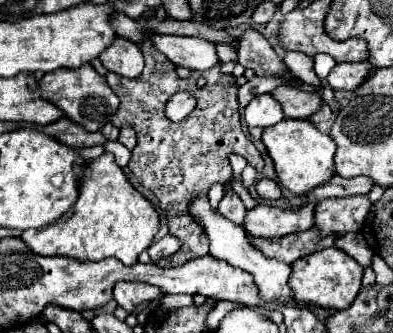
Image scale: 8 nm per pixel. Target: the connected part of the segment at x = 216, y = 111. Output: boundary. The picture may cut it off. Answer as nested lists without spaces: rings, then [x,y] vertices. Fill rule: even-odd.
[[[146,38],[146,42],[142,44],[142,54],[146,60],[142,76],[122,78],[112,72],[108,74],[108,84],[120,98],[120,106],[112,116],[112,124],[118,128],[130,126],[138,136],[138,146],[132,150],[132,160],[128,168],[142,182],[142,186],[154,192],[154,196],[160,202],[160,208],[168,216],[170,234],[180,238],[184,244],[184,250],[176,252],[176,256],[156,262],[158,266],[174,268],[186,264],[192,258],[200,258],[208,254],[208,240],[204,240],[204,232],[200,232],[200,224],[196,224],[192,216],[188,216],[188,200],[196,196],[196,192],[208,192],[208,188],[214,182],[224,184],[230,180],[232,176],[232,168],[228,162],[230,152],[242,154],[246,162],[256,170],[264,168],[264,160],[256,150],[256,146],[246,138],[246,134],[240,128],[236,78],[224,76],[220,72],[222,64],[204,70],[202,76],[208,80],[208,84],[204,88],[198,88],[196,80],[200,72],[192,72],[192,76],[186,80],[178,78],[176,66],[162,52],[154,48],[150,38]],[[180,90],[186,90],[192,96],[196,96],[198,106],[184,122],[174,124],[164,116],[164,106],[168,98]]]

